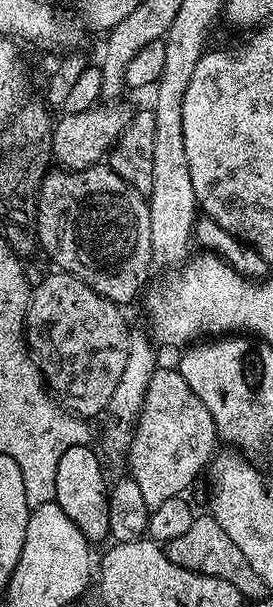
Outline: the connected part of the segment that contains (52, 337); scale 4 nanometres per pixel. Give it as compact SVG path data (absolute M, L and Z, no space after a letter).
M56 270L55 275L47 275L38 284L37 282L31 288L31 300L27 306L27 325L25 328L25 338L27 341L27 350L35 364L39 367L39 372L43 374L43 382L47 384L50 394L62 406L66 407L73 415L80 417L92 417L91 415L102 416L106 412L109 401L113 397L113 389L117 389L117 381L121 381L121 373L125 373L125 357L129 357L129 345L131 344L131 335L127 331L127 319L122 315L120 304L109 301L101 297L89 285L85 285L77 277L67 274L65 271Z

